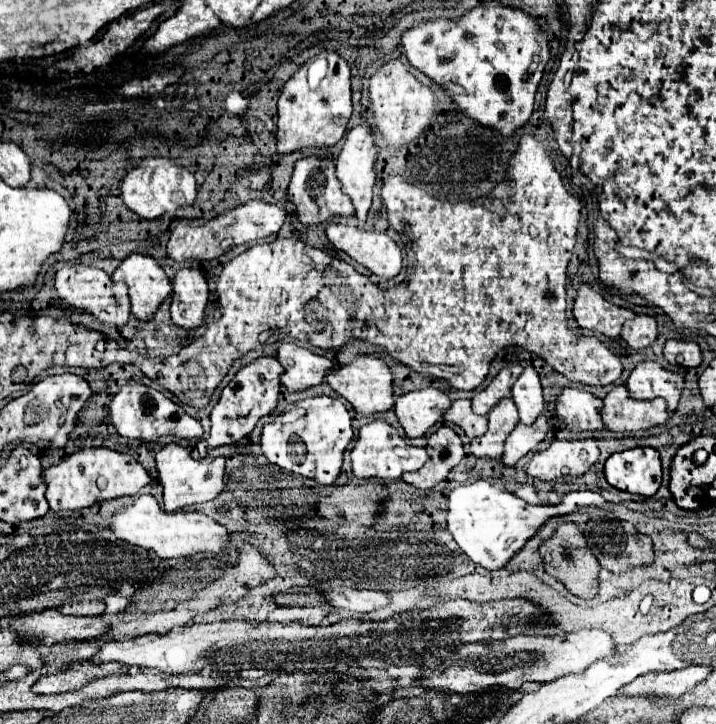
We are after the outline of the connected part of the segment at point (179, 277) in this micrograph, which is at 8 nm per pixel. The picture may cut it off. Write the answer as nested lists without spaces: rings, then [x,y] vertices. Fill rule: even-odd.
[[[180,269],[174,277],[174,291],[170,295],[172,321],[184,329],[202,325],[204,307],[208,301],[208,285],[200,271]]]

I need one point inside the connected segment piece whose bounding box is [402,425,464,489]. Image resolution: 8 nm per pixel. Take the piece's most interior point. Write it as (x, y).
(445, 448)

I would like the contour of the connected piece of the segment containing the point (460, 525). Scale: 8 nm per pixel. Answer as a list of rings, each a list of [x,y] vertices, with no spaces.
[[[478,479],[470,485],[452,489],[448,493],[446,529],[452,533],[460,549],[478,565],[486,569],[498,569],[508,563],[508,559],[522,549],[522,545],[536,533],[536,529],[554,515],[572,513],[578,507],[610,507],[600,493],[594,491],[570,491],[560,495],[556,505],[530,505],[514,493],[500,491],[486,479]]]

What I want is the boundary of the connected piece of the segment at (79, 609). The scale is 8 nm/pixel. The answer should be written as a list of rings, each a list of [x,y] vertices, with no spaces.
[[[80,601],[80,603],[68,603],[60,607],[64,615],[100,615],[104,613],[104,601]]]

